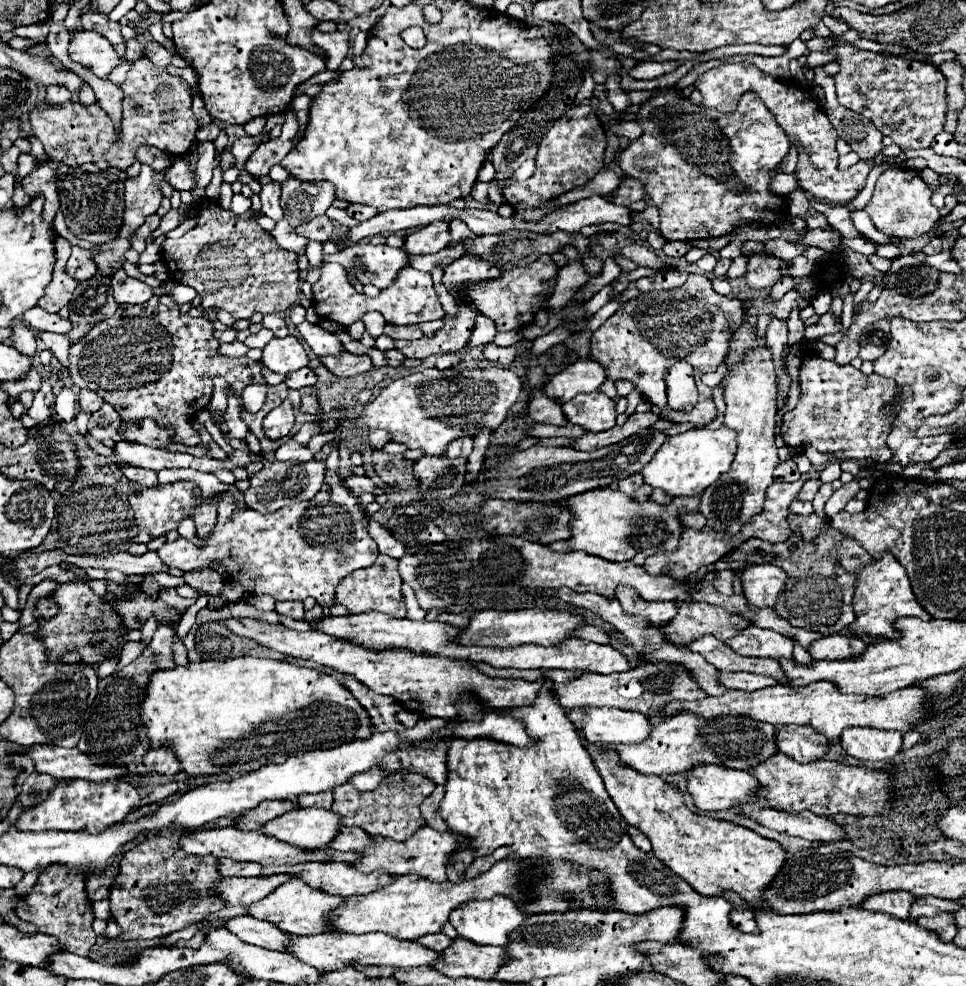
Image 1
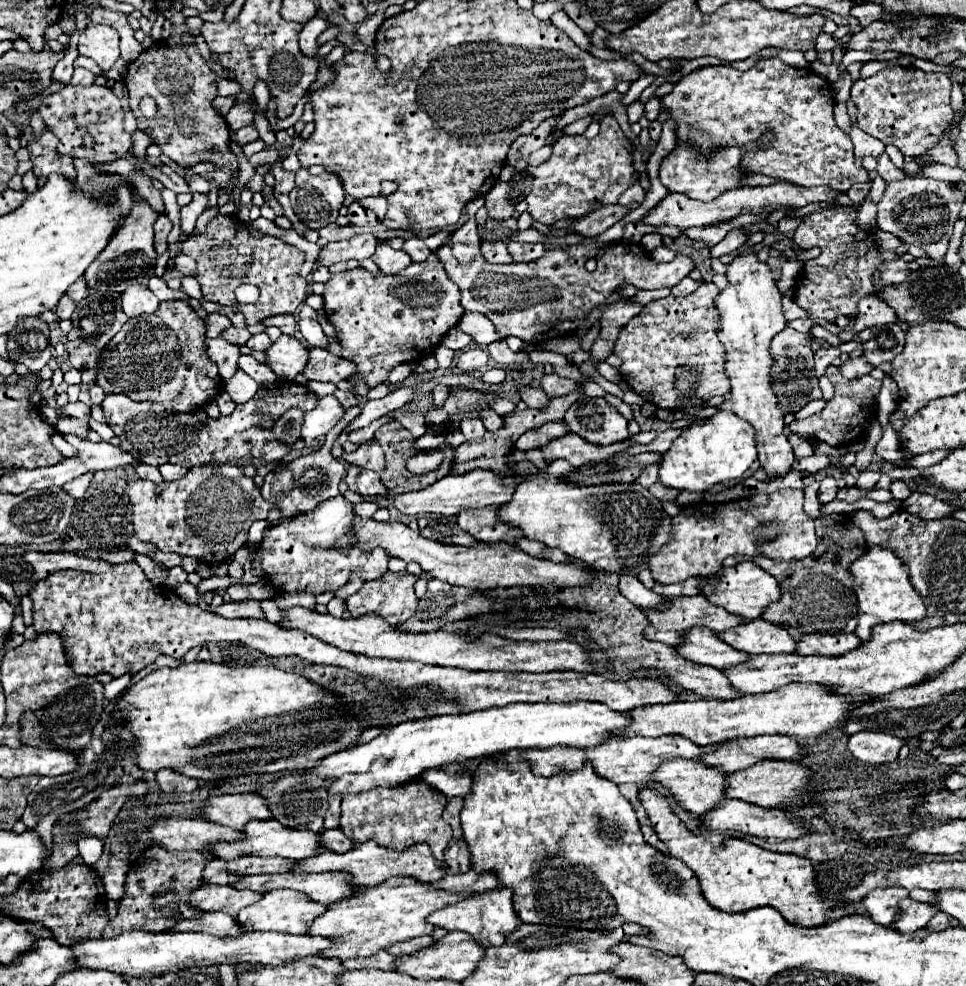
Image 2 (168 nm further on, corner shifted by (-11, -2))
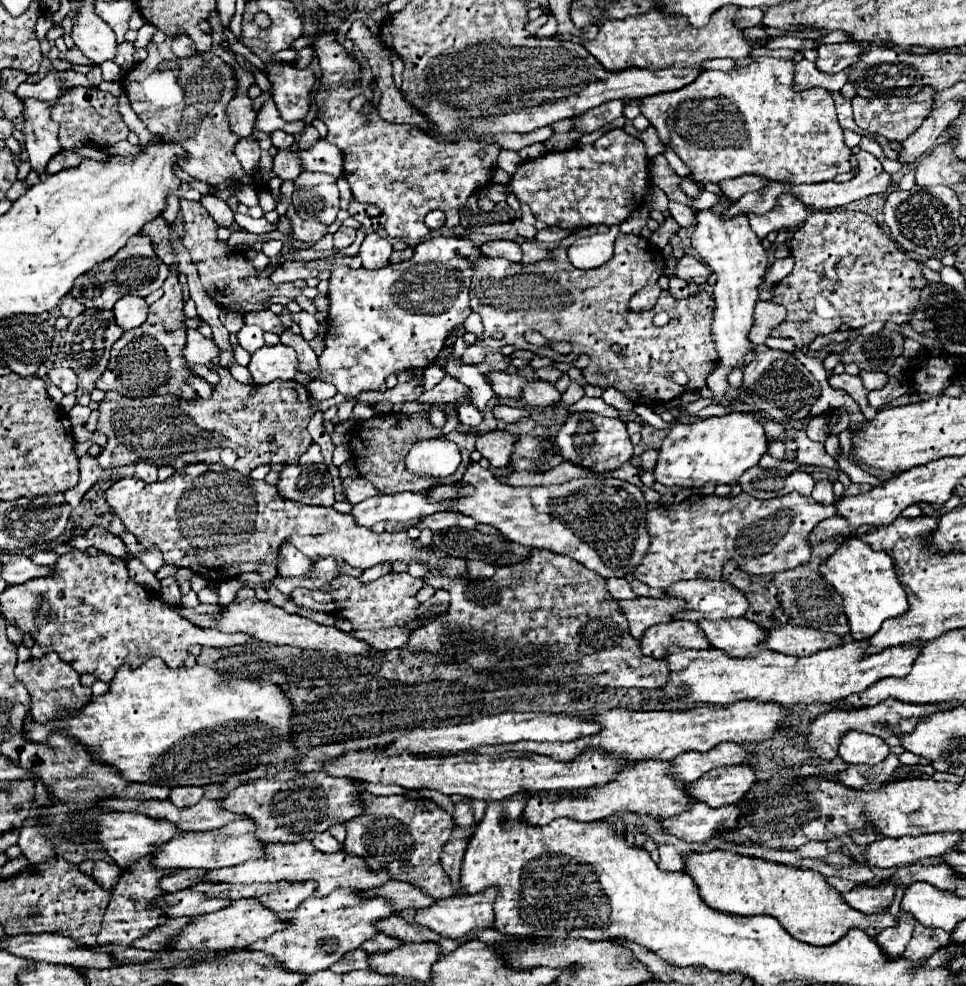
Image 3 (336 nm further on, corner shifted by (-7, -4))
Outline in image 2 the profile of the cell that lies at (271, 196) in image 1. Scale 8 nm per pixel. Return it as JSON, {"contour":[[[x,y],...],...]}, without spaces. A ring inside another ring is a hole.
{"contour":[[[273,164],[271,166],[271,172],[275,176],[275,192],[277,194],[289,194],[293,190],[293,180],[295,180],[295,174],[293,172],[285,172],[279,164]]]}

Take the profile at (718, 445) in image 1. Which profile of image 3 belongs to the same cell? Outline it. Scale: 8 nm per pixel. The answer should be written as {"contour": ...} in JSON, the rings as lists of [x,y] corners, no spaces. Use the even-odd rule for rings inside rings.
{"contour":[[[635,405],[634,412],[645,422],[657,429],[669,429],[667,438],[659,450],[657,466],[653,476],[663,486],[683,486],[699,488],[707,482],[729,484],[737,480],[747,468],[759,464],[761,456],[767,452],[767,436],[763,424],[749,412],[731,410],[725,416],[713,416],[695,424],[673,424],[665,422],[653,407]]]}

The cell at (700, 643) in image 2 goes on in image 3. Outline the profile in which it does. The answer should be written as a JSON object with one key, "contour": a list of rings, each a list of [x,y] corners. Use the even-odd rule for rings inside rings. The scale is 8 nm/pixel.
{"contour":[[[673,620],[667,624],[657,624],[655,628],[643,632],[639,646],[645,656],[661,660],[671,646],[701,650],[701,648],[709,648],[709,642],[703,636],[697,622]]]}

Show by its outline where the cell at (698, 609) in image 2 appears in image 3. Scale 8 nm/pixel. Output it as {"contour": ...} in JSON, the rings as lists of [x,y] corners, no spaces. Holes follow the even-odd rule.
{"contour":[[[635,598],[621,600],[619,610],[625,614],[629,622],[631,636],[639,640],[649,626],[673,620],[673,612],[683,608],[683,604],[685,602],[679,598]]]}

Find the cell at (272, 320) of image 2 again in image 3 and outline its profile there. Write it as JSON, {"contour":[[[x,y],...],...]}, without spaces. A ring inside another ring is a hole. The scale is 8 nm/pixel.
{"contour":[[[271,310],[247,314],[247,316],[245,316],[245,324],[255,324],[255,326],[259,326],[263,332],[273,332],[273,334],[281,334],[281,332],[283,332],[283,324],[281,324],[279,316],[273,314]]]}

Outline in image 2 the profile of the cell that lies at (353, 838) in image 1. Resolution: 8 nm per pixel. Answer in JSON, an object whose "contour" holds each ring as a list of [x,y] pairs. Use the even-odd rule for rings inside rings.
{"contour":[[[341,828],[323,830],[321,832],[321,842],[323,842],[323,846],[327,846],[329,850],[339,852],[339,854],[343,854],[343,852],[347,852],[347,850],[351,850],[355,846],[355,842],[351,842],[351,838],[347,838]]]}

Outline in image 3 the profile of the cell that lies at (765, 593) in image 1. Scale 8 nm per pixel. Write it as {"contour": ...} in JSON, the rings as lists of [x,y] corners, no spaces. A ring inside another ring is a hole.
{"contour":[[[681,580],[665,588],[667,596],[679,596],[687,600],[683,612],[675,612],[675,618],[699,622],[719,618],[741,618],[747,610],[747,598],[735,586],[725,580]]]}

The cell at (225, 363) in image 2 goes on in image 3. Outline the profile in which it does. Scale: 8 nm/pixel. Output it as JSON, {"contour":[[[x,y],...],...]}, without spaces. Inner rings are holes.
{"contour":[[[187,328],[187,344],[183,350],[185,350],[183,358],[187,362],[197,362],[197,364],[207,364],[219,354],[217,344],[193,328]]]}

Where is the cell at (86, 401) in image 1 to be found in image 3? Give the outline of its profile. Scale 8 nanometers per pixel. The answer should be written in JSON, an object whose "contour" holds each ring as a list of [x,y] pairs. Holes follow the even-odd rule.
{"contour":[[[215,366],[213,370],[219,374],[219,382],[207,400],[175,400],[175,396],[127,398],[119,392],[107,392],[105,400],[99,404],[101,416],[97,424],[97,430],[109,438],[105,450],[99,454],[101,468],[147,462],[181,470],[197,462],[221,462],[221,450],[225,448],[227,468],[247,476],[261,464],[297,464],[311,444],[311,434],[307,432],[311,416],[317,410],[325,412],[345,400],[343,394],[335,394],[315,404],[305,386],[293,380],[243,386],[227,368]]]}

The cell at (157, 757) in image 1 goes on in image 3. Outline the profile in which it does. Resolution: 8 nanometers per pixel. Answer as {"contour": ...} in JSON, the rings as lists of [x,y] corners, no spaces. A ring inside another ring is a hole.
{"contour":[[[179,786],[179,788],[171,790],[171,802],[179,808],[197,804],[201,798],[203,798],[203,788],[199,788],[199,786]]]}

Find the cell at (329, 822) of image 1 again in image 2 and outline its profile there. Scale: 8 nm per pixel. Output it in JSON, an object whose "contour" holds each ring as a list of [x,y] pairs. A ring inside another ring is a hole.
{"contour":[[[251,820],[245,826],[245,840],[243,842],[233,842],[233,844],[219,844],[211,848],[211,854],[217,858],[225,858],[225,860],[233,860],[239,856],[283,856],[283,858],[293,858],[293,860],[303,860],[303,858],[311,858],[311,854],[315,854],[315,850],[323,850],[323,844],[319,842],[319,834],[321,832],[313,832],[313,830],[291,830],[291,828],[283,828],[281,822],[277,820]]]}

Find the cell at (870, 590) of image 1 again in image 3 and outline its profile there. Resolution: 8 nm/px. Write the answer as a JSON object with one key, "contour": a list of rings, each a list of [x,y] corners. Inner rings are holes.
{"contour":[[[859,538],[845,540],[835,554],[827,558],[827,562],[819,568],[821,576],[837,590],[837,594],[843,598],[843,612],[849,620],[851,636],[853,640],[871,638],[879,626],[889,618],[899,618],[907,612],[907,596],[901,588],[901,582],[897,578],[897,572],[893,568],[893,560],[887,552],[875,552],[869,544],[865,544]]]}

